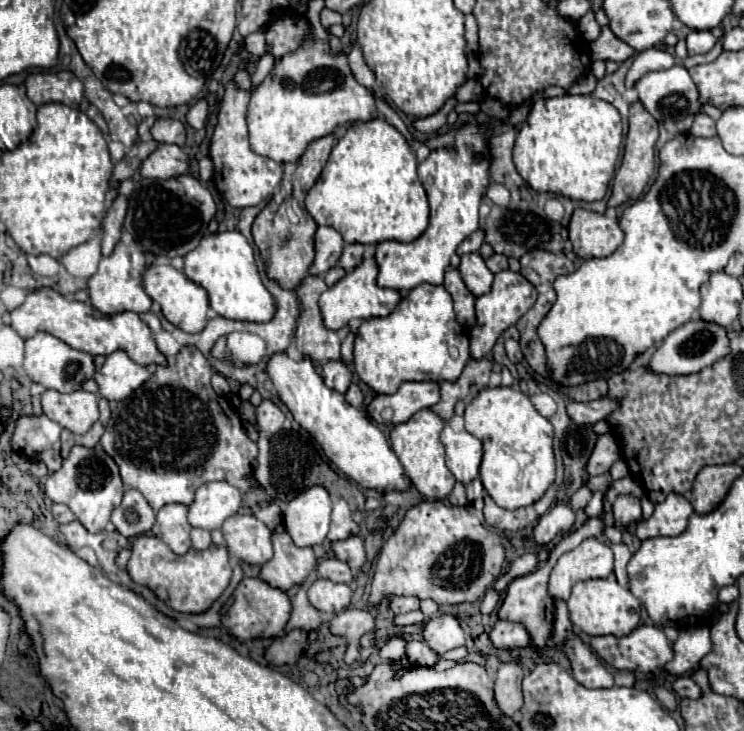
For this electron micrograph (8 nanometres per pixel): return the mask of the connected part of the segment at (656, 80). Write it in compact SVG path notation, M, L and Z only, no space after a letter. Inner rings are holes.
M674 66L670 70L660 70L660 72L650 72L644 74L640 80L634 82L634 90L638 92L638 100L642 102L642 106L658 120L658 122L666 122L666 120L684 120L688 114L694 114L702 108L700 100L698 100L698 90L688 74L688 70L684 66Z

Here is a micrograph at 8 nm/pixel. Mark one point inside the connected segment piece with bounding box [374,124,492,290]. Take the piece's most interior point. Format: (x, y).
(455, 178)

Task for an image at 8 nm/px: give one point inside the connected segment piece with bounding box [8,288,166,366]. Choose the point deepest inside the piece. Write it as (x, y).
(44, 310)

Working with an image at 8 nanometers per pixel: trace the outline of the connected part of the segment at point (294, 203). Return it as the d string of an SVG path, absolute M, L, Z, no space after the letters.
M334 134L322 136L318 140L312 140L304 152L304 156L294 164L294 168L286 168L286 176L282 180L282 188L274 198L266 204L266 208L256 216L252 224L252 236L254 244L260 250L260 256L266 264L268 276L276 280L282 288L296 288L302 278L306 276L306 270L310 268L310 262L314 260L314 232L316 222L304 208L304 196L318 180L330 150L334 146Z

